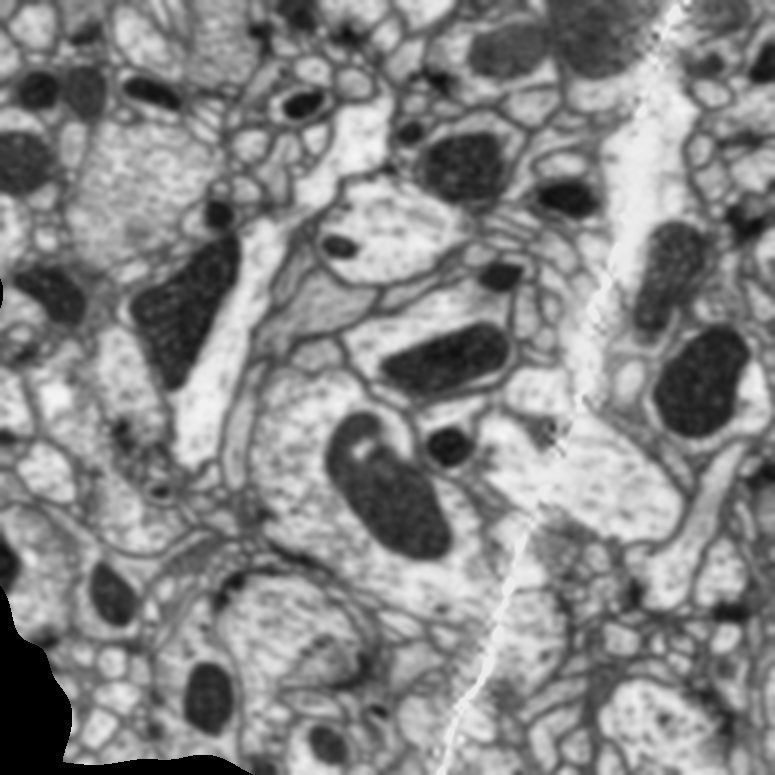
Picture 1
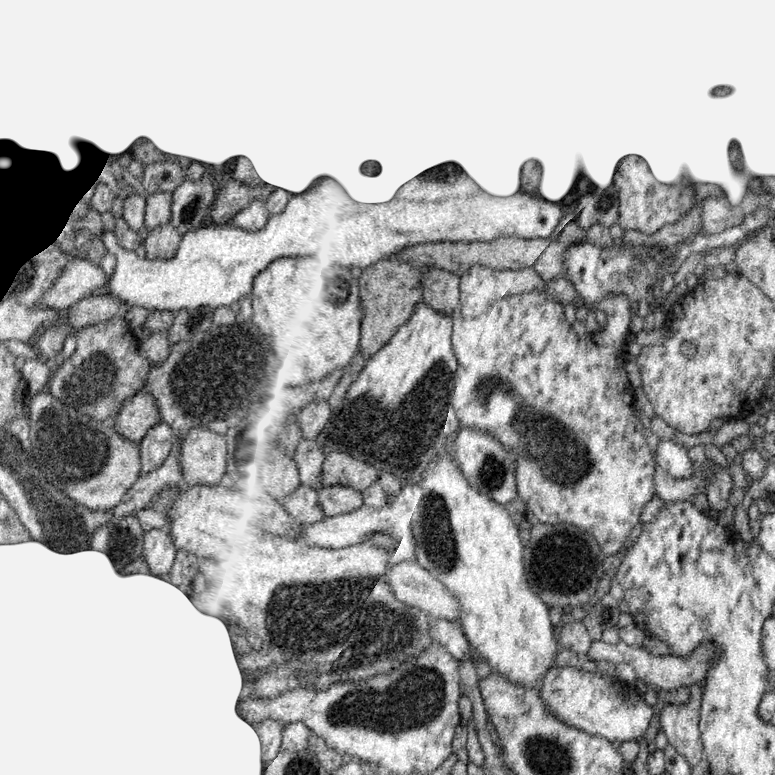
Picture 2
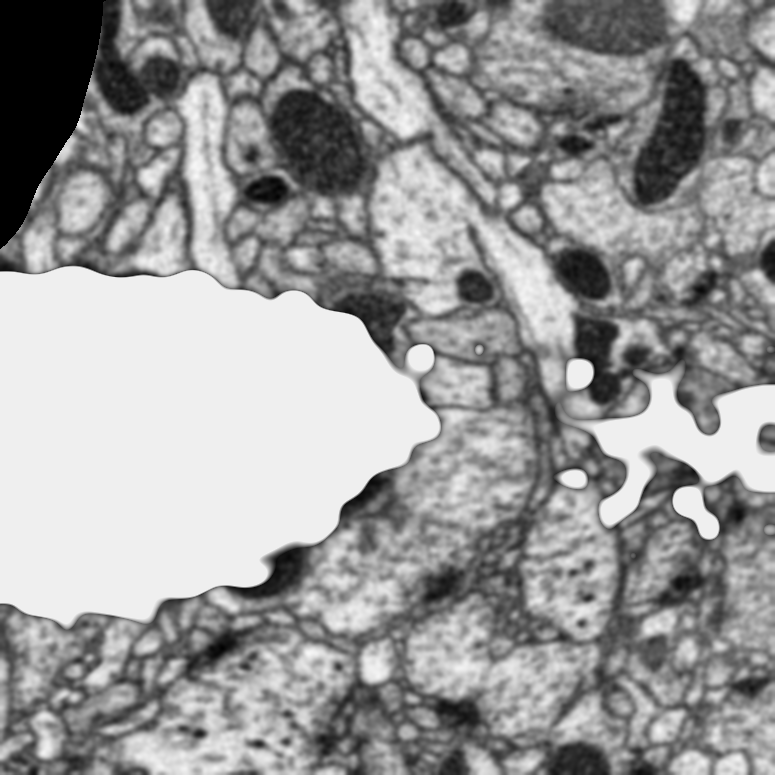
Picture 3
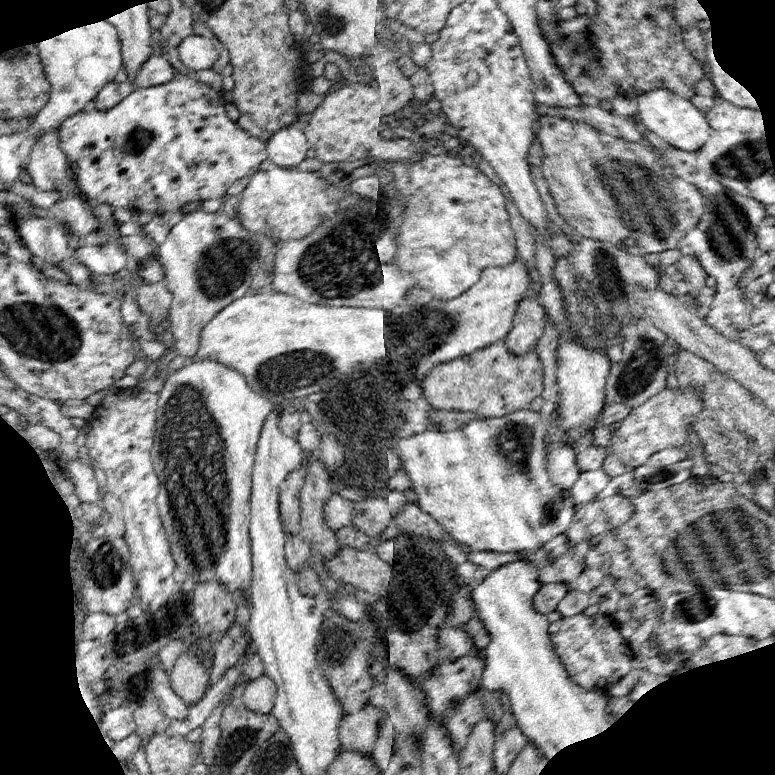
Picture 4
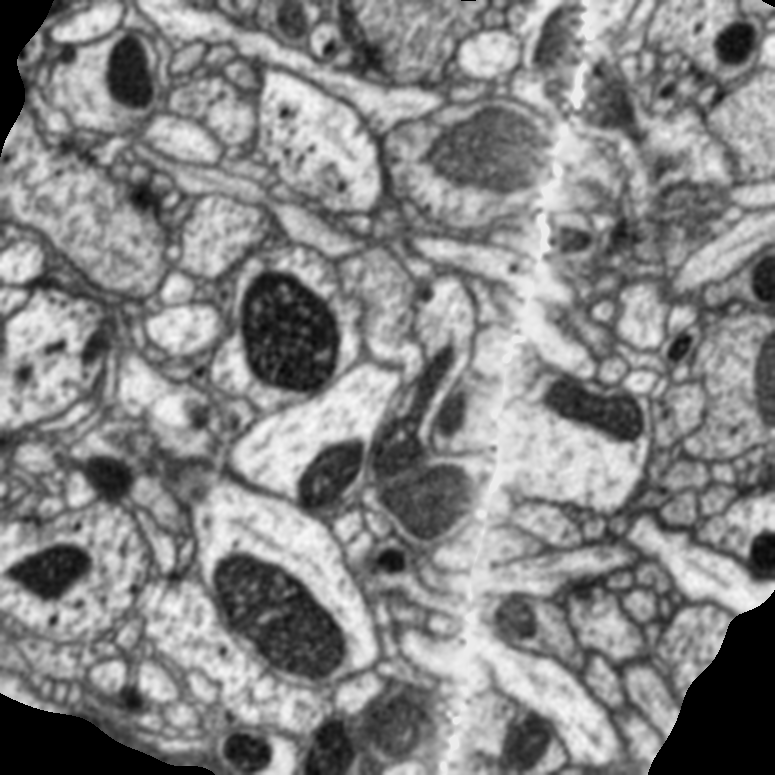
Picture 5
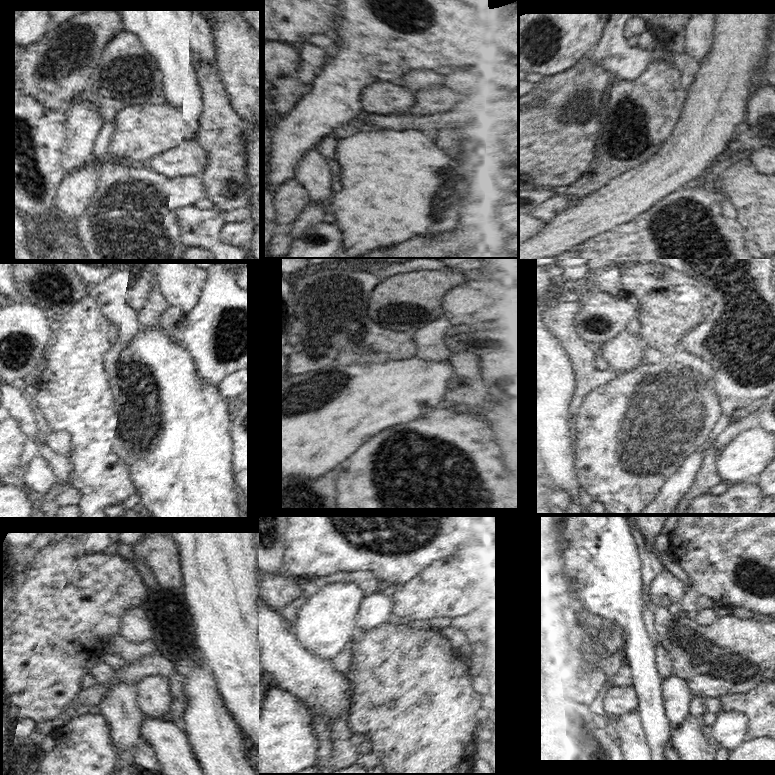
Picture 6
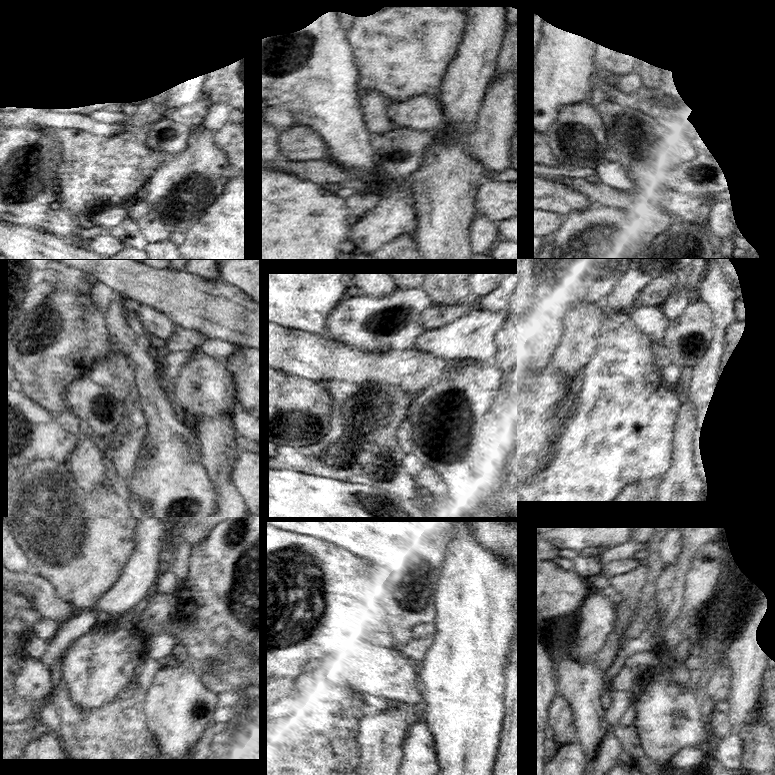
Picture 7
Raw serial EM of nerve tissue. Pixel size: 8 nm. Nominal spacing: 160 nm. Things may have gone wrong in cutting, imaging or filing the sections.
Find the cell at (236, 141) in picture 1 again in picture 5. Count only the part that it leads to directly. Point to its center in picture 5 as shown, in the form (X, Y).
(679, 410)

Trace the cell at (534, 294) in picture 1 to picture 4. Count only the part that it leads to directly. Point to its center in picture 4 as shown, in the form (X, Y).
(317, 486)

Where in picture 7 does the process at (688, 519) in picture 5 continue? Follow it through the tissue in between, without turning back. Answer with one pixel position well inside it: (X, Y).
(300, 143)

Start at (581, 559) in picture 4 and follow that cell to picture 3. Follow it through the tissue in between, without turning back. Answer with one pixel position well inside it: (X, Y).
(458, 98)

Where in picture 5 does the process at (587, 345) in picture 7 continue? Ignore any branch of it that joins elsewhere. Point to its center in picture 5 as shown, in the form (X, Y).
(352, 695)

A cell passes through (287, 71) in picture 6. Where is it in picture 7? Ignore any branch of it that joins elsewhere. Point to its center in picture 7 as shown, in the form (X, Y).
(425, 113)

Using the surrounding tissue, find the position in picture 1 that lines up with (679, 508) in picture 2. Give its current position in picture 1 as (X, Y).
(464, 651)

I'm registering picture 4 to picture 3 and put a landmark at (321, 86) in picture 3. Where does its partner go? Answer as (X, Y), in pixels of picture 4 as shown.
(452, 616)

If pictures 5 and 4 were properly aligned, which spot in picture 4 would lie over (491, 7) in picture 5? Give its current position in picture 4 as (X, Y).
(703, 93)

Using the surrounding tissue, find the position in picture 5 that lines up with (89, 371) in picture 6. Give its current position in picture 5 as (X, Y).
(263, 679)

